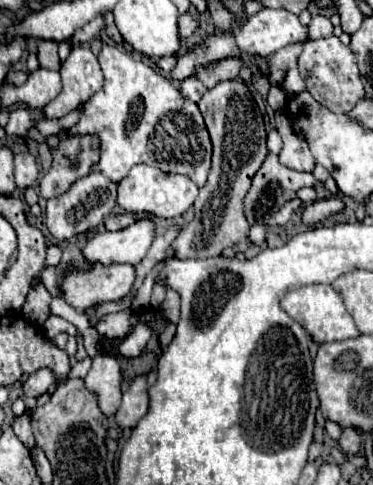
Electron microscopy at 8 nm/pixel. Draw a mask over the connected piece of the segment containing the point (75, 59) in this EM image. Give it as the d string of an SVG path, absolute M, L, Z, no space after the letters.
M87 45L73 47L61 65L61 81L61 93L43 109L49 119L61 119L103 87L103 71L97 55Z

